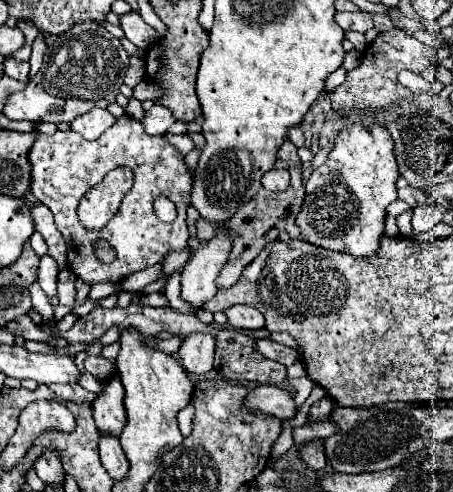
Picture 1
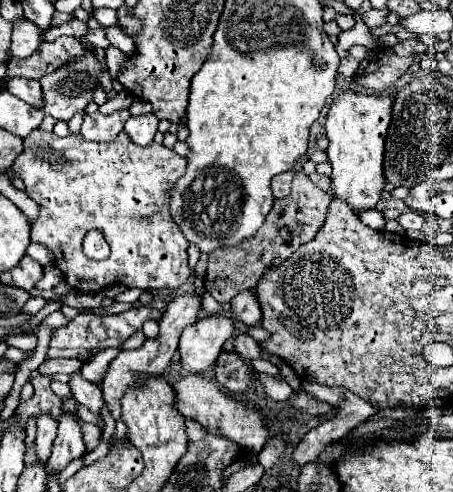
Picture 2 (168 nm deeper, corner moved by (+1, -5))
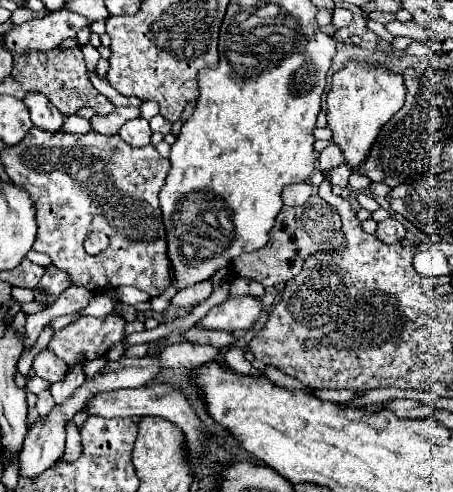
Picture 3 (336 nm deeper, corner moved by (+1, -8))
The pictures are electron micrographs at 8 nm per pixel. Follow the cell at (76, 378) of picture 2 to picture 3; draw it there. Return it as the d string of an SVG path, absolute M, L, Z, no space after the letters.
M43 350L33 360L33 370L37 376L41 376L47 382L61 382L65 378L65 372L69 372L69 366L63 360L59 360L53 352Z

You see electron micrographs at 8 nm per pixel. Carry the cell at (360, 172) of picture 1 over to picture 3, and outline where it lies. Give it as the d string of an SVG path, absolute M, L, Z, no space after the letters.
M349 60L343 70L333 74L331 92L327 94L327 128L333 132L333 142L341 148L347 166L353 174L359 174L361 160L369 156L369 148L381 132L383 124L403 106L405 86L399 74L385 68L369 68L363 62Z

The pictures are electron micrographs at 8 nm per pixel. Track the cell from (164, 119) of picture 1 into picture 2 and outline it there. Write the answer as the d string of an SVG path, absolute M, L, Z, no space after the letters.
M145 113L139 117L129 117L129 121L125 123L123 131L129 133L129 139L137 145L149 145L157 133L157 125L159 119L153 117L153 113Z

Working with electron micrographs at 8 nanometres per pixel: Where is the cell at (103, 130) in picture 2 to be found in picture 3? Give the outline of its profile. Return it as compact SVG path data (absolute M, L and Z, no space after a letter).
M125 106L125 108L115 108L111 114L107 116L93 116L91 118L91 128L93 132L97 134L107 134L107 136L113 136L119 132L119 128L127 122L127 120L133 120L139 116L139 110L133 108L133 106Z

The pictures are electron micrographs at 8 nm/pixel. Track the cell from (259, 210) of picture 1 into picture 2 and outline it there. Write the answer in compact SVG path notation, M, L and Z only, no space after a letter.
M297 171L293 179L293 193L287 199L275 201L269 217L265 219L265 225L257 231L257 235L249 237L249 241L243 241L235 247L225 247L209 253L209 269L205 275L205 289L219 301L225 303L237 291L241 289L253 289L263 273L273 267L287 261L303 243L313 239L317 231L323 227L327 217L331 195L321 191L317 185L311 183L311 179Z

